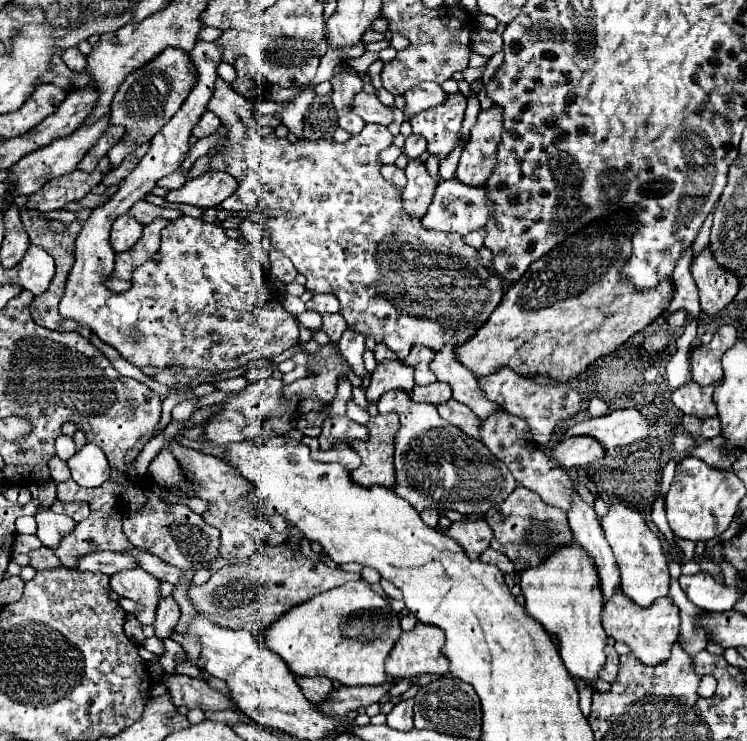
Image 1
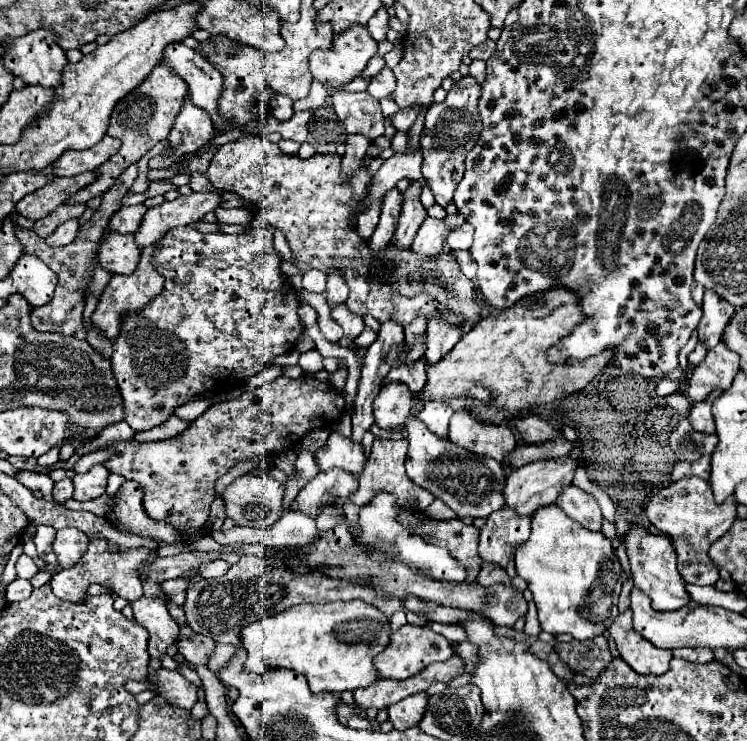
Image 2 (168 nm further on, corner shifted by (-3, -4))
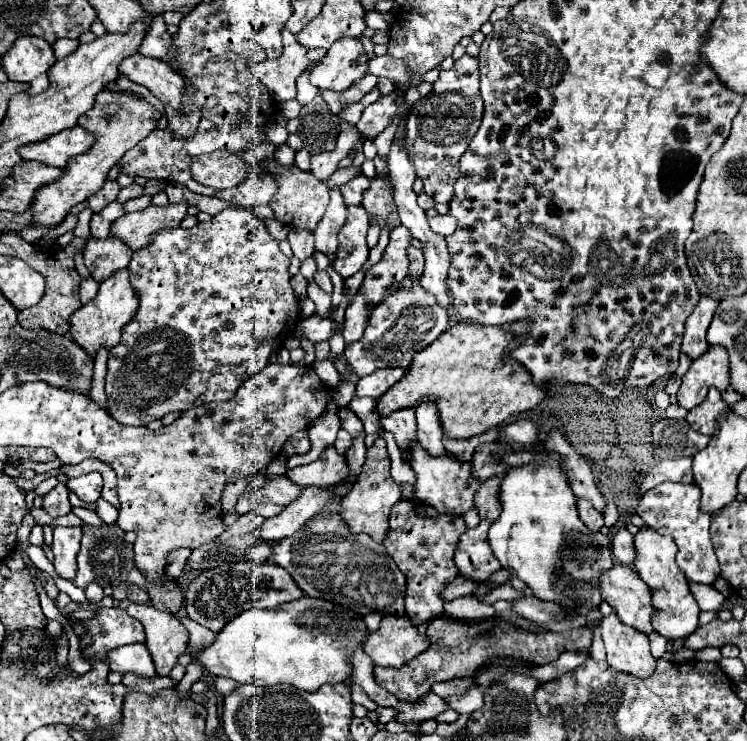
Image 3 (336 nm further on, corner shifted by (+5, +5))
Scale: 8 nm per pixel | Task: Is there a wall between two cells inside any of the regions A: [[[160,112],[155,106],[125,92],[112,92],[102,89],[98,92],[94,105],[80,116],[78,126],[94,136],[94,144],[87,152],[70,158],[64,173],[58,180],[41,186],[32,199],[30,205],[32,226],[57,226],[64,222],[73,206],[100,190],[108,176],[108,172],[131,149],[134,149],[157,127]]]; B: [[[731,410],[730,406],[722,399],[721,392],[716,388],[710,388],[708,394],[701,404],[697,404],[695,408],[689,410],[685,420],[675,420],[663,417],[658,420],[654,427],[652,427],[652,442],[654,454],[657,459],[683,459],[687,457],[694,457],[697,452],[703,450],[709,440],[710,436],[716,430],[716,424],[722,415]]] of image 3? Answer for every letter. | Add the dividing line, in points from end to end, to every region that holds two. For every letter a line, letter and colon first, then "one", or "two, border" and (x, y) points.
A: one
B: two, border (685, 419), (693, 429), (709, 436)

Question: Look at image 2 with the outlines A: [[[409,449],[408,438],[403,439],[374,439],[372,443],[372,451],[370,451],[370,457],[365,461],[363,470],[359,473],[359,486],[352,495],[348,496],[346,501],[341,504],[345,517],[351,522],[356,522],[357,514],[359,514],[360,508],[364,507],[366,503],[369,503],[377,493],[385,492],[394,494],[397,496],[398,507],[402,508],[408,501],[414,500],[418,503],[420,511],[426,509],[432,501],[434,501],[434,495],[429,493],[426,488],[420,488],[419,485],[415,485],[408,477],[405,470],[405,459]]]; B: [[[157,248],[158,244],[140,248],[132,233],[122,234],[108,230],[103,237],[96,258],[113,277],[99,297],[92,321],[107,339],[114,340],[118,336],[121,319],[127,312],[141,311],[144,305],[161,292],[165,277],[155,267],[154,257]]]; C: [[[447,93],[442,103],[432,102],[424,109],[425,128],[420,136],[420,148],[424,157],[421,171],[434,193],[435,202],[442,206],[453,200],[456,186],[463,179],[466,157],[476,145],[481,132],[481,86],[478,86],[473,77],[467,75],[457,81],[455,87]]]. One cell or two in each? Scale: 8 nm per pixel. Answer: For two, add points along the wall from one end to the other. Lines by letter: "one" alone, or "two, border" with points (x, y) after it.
A: one
B: two, border (142, 248), (137, 264), (132, 272), (128, 274), (113, 274)
C: one

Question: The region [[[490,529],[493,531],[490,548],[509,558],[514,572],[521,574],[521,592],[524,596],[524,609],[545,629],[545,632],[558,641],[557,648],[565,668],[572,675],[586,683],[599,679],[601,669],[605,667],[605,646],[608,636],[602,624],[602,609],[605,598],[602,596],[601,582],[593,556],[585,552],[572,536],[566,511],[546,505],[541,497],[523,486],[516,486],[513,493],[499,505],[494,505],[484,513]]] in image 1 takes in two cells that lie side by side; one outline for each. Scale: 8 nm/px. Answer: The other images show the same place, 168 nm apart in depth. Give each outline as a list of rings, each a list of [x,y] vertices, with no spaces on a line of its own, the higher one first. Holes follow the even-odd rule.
[[[516,486],[513,493],[499,505],[494,505],[484,513],[490,529],[493,531],[490,548],[509,558],[514,566],[514,572],[524,572],[524,569],[537,566],[545,561],[553,551],[561,545],[568,544],[572,538],[566,511],[546,505],[541,497],[523,486]]]
[[[572,537],[568,544],[561,545],[542,563],[524,569],[524,572],[521,572],[520,586],[525,600],[524,609],[541,624],[549,636],[558,641],[559,656],[567,671],[572,677],[578,677],[589,684],[598,680],[601,669],[605,667],[604,649],[608,645],[608,636],[602,624],[602,609],[606,600],[602,596],[601,582],[593,556],[585,552],[585,548]]]

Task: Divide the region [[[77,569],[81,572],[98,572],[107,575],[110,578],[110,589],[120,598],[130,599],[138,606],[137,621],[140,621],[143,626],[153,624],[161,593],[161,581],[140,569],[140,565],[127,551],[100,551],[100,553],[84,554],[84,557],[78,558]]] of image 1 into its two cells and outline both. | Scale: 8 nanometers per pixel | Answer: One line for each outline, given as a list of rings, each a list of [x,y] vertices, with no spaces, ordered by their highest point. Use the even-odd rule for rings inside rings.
[[[100,551],[78,558],[77,569],[81,572],[104,573],[109,578],[121,570],[140,568],[133,556],[126,552]]]
[[[140,568],[121,570],[110,577],[110,589],[138,606],[136,619],[143,626],[153,624],[161,593],[161,581],[154,575]]]

